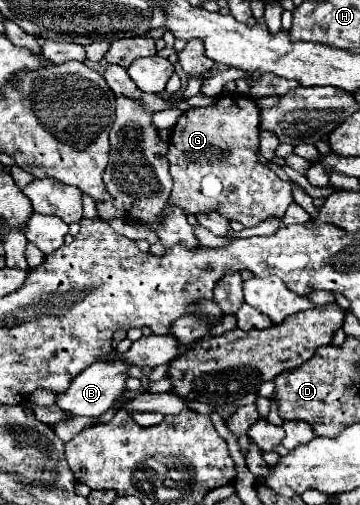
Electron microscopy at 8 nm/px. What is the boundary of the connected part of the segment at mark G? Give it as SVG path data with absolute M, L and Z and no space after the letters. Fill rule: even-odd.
M233 96L233 100L217 100L209 108L191 108L185 112L173 128L169 140L169 170L173 176L173 192L169 202L181 206L187 214L197 212L219 212L227 220L237 220L243 226L257 226L269 218L283 218L289 204L293 204L291 186L281 180L267 164L257 160L259 148L259 108L255 100Z

